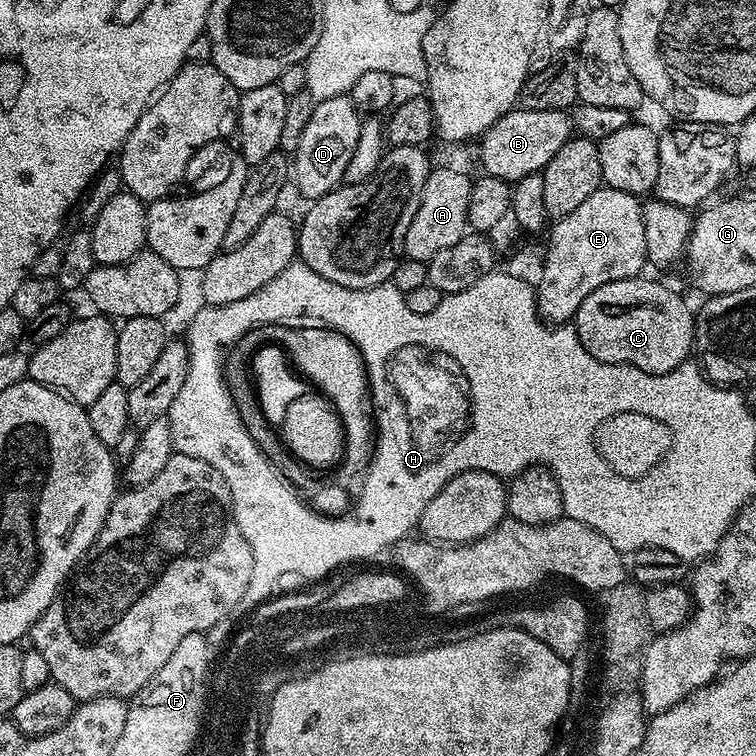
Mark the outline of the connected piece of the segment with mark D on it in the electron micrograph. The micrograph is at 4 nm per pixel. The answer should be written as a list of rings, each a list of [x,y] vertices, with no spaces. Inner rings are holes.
[[[351,95],[326,98],[317,103],[290,164],[291,179],[296,182],[305,201],[317,200],[343,181],[354,146],[358,146],[358,138],[362,135],[360,119],[362,113]]]

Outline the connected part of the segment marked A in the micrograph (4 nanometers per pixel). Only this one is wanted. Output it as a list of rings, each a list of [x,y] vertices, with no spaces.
[[[433,167],[426,178],[426,186],[422,190],[422,202],[418,202],[418,214],[414,214],[414,222],[410,222],[410,230],[406,230],[403,255],[410,260],[427,261],[434,258],[446,246],[454,246],[469,231],[468,211],[470,210],[470,190],[473,177],[459,172],[456,168]]]

